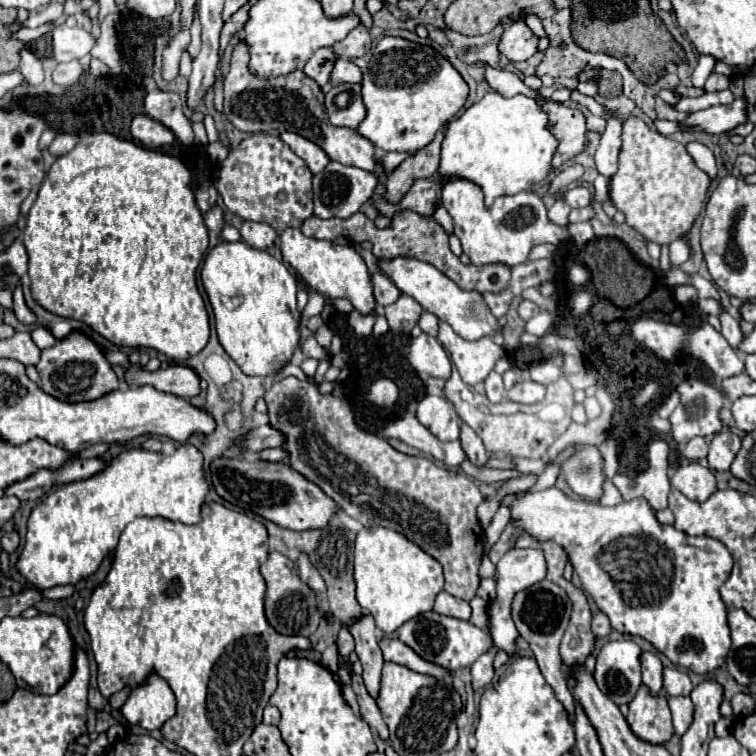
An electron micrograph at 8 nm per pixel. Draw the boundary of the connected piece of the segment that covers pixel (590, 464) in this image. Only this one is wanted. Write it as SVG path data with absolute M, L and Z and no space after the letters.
M581 446L563 466L563 476L571 490L585 500L599 500L603 490L603 458L595 446Z

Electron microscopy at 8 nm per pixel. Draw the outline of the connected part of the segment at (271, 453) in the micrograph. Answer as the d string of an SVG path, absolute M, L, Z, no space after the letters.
M265 448L259 452L259 458L263 460L269 460L269 462L283 462L289 466L289 460L287 460L287 452L283 452L281 448Z

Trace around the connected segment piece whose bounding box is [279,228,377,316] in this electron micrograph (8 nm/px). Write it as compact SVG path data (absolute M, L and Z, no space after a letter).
M287 228L279 236L279 240L281 240L279 248L283 254L283 262L287 262L311 290L327 296L329 300L347 298L353 304L353 308L357 312L361 312L363 316L375 312L377 304L375 304L375 296L373 296L371 274L367 270L365 260L357 254L357 250L353 246L341 246L341 244L333 244L329 240L307 238L297 228Z

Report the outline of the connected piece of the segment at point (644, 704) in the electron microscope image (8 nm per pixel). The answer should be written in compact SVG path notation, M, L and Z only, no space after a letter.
M641 686L635 700L629 704L627 722L641 740L653 744L663 744L673 736L671 712L665 694L651 696L651 692L647 692L647 686Z

